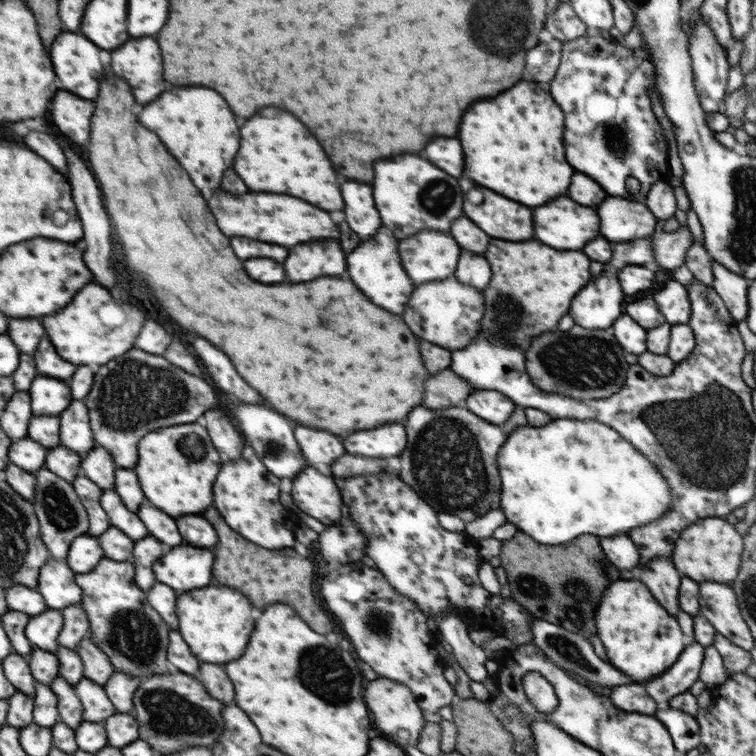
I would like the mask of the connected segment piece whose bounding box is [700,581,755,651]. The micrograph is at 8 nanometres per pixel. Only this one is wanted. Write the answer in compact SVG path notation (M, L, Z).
M708 581L706 583L700 583L701 585L701 597L702 608L700 614L710 621L710 624L720 633L722 636L729 638L736 646L743 648L744 650L751 651L755 645L755 638L749 629L749 626L743 619L740 607L737 604L737 597L734 590L727 584L717 583L714 581Z

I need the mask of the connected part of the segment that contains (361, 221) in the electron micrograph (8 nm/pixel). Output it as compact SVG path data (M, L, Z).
M344 182L344 200L348 200L344 214L350 228L364 240L374 236L382 220L372 200L372 188L358 182Z

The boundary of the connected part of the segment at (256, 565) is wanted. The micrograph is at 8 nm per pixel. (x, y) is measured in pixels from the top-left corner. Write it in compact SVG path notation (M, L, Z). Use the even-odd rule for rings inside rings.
M214 506L208 508L204 516L216 528L220 538L220 542L216 544L216 564L218 564L216 568L220 570L220 576L222 576L220 582L224 586L232 586L240 590L256 608L266 608L276 600L282 604L292 604L292 608L296 608L296 612L304 616L304 622L318 634L328 634L332 632L332 628L336 628L336 616L328 612L328 606L320 596L320 564L316 564L316 560L308 560L308 556L300 556L296 548L286 548L286 550L260 548L258 550L256 544L244 540L238 532L230 528Z

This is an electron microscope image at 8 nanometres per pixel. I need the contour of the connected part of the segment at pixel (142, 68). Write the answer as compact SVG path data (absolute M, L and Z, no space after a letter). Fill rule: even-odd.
M152 38L128 40L128 44L112 52L110 66L116 76L128 80L128 84L136 88L136 100L140 100L140 104L156 100L168 86L162 78L160 48Z

